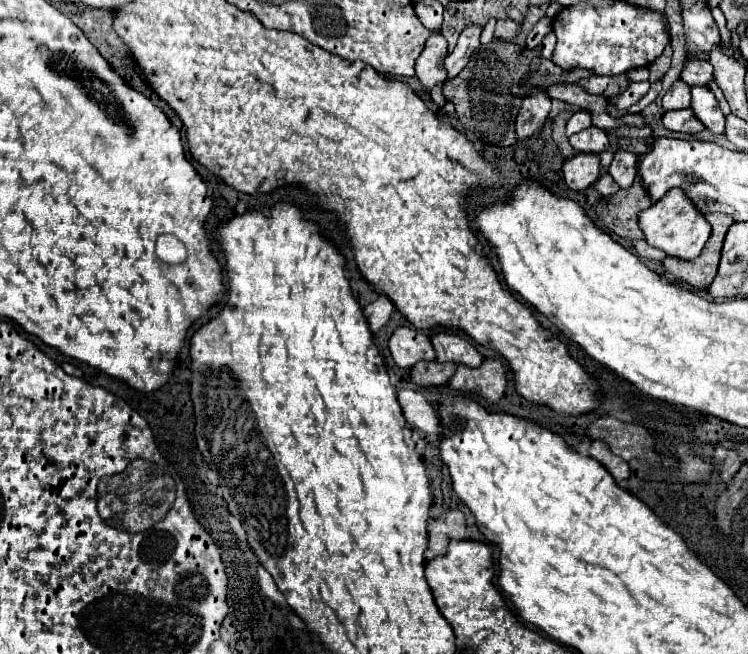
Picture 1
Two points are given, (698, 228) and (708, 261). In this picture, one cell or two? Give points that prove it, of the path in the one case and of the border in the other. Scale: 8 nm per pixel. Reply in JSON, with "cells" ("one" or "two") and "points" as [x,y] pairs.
{"cells":"two","points":[[667,256],[688,261],[693,261],[700,256],[711,235],[711,225],[706,221],[705,216]]}

